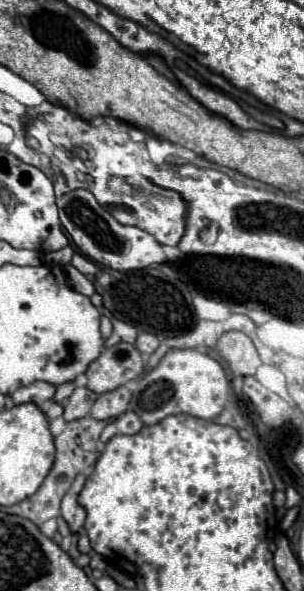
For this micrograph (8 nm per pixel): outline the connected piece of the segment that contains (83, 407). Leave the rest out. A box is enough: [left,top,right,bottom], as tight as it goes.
[63,387,97,421]

